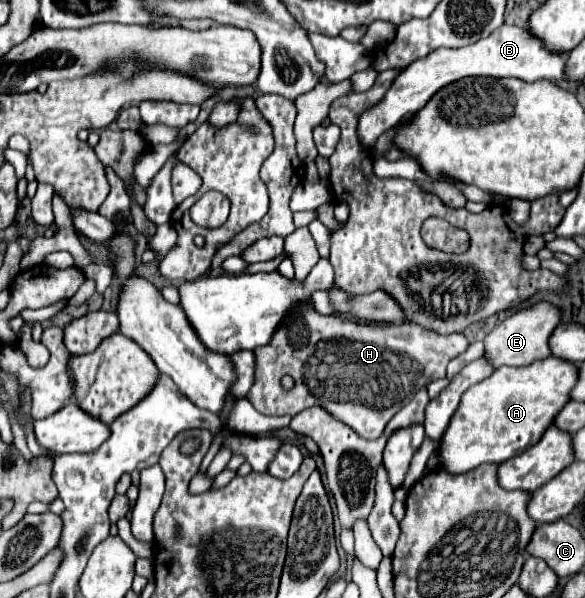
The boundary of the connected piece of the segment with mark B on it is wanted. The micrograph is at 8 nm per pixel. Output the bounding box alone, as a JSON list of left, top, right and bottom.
[358,24,566,152]

